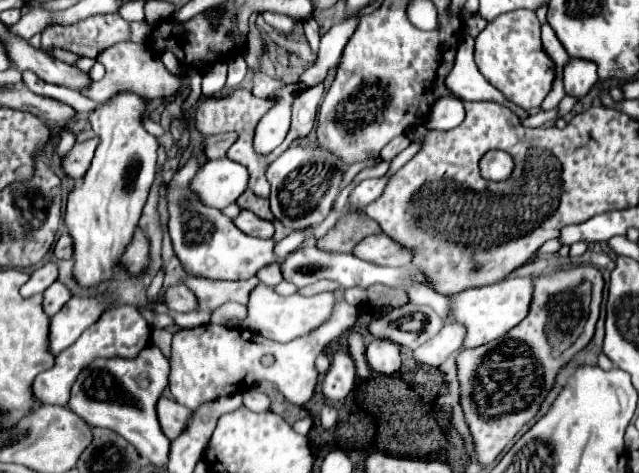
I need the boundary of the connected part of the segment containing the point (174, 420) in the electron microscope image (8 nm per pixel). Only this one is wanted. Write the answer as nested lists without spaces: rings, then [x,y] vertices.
[[[164,395],[156,403],[156,415],[158,415],[158,421],[160,421],[160,429],[168,439],[174,439],[182,433],[182,429],[186,427],[186,421],[190,417],[188,413],[190,413],[190,409],[178,405],[172,399],[166,399]]]

